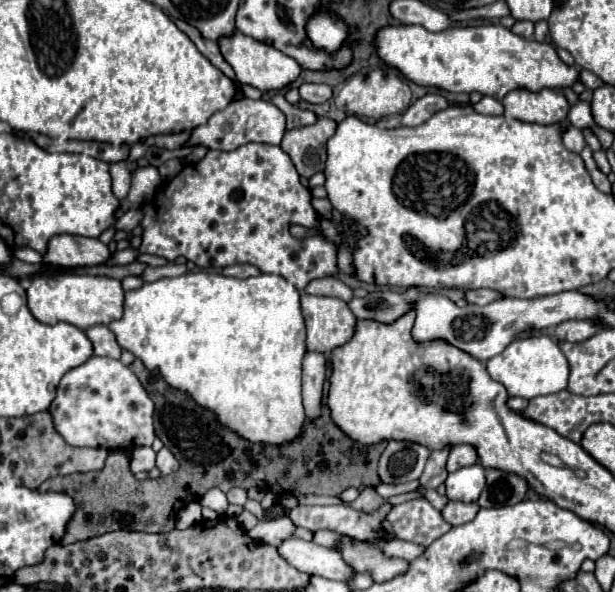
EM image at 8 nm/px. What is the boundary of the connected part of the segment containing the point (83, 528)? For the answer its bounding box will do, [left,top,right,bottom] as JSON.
[39,359,381,545]

